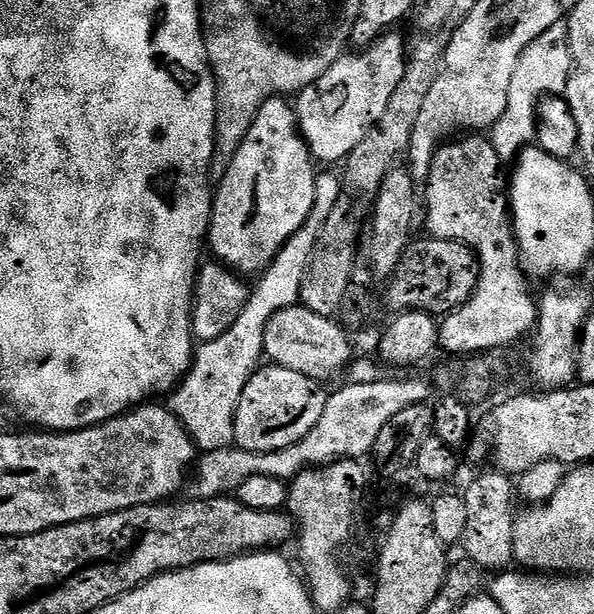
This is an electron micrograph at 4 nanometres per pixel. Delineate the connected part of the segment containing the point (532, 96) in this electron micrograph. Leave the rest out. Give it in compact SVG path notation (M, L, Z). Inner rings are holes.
M559 21L553 27L547 28L518 56L514 76L511 77L506 111L491 127L491 141L501 159L516 159L536 139L537 103L543 96L564 95L570 72L571 52L567 48L567 28L564 21Z

